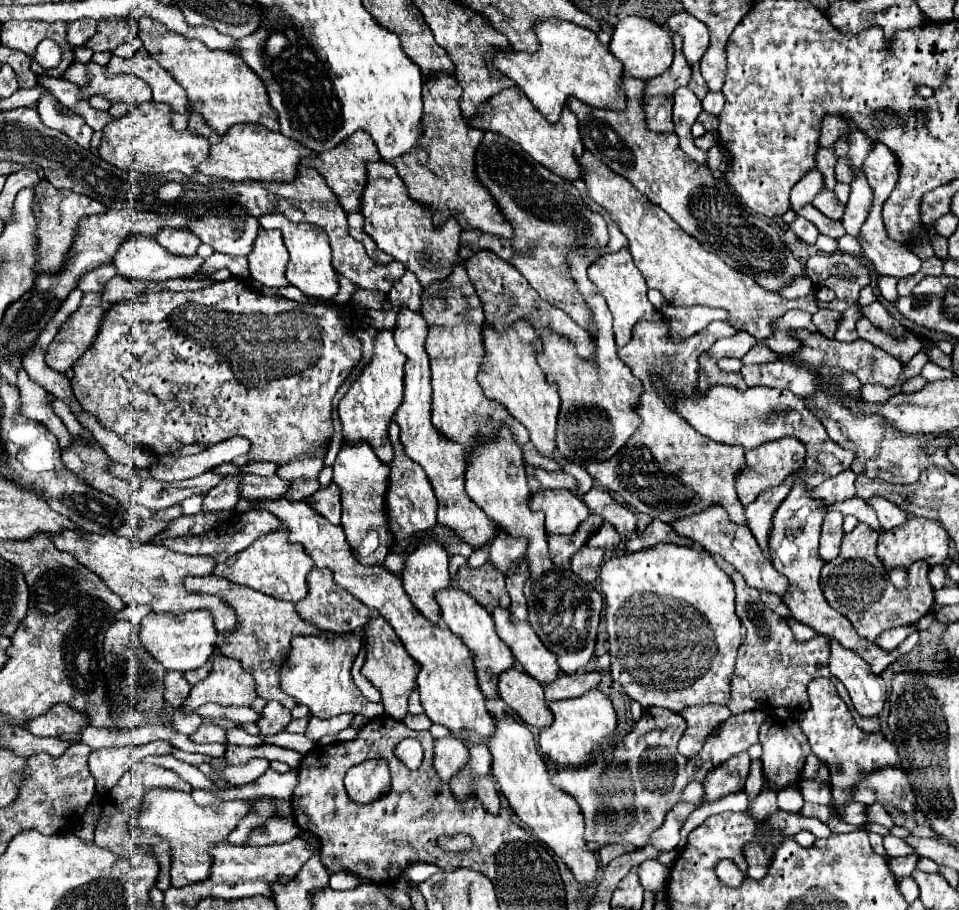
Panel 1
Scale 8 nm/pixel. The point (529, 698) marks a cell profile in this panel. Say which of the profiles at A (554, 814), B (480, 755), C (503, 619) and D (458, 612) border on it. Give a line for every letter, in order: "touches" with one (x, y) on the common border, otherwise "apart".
A: touches (524, 723)
B: apart
C: touches (528, 673)
D: touches (499, 676)

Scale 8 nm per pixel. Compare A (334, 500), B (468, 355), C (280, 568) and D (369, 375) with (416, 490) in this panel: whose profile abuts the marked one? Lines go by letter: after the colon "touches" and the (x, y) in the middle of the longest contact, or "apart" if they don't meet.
A: apart
B: apart
C: apart
D: touches (390, 442)

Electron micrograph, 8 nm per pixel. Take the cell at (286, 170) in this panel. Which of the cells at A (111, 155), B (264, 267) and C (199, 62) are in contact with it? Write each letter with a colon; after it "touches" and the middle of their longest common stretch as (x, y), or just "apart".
A: touches (204, 159)
B: apart
C: touches (252, 122)

